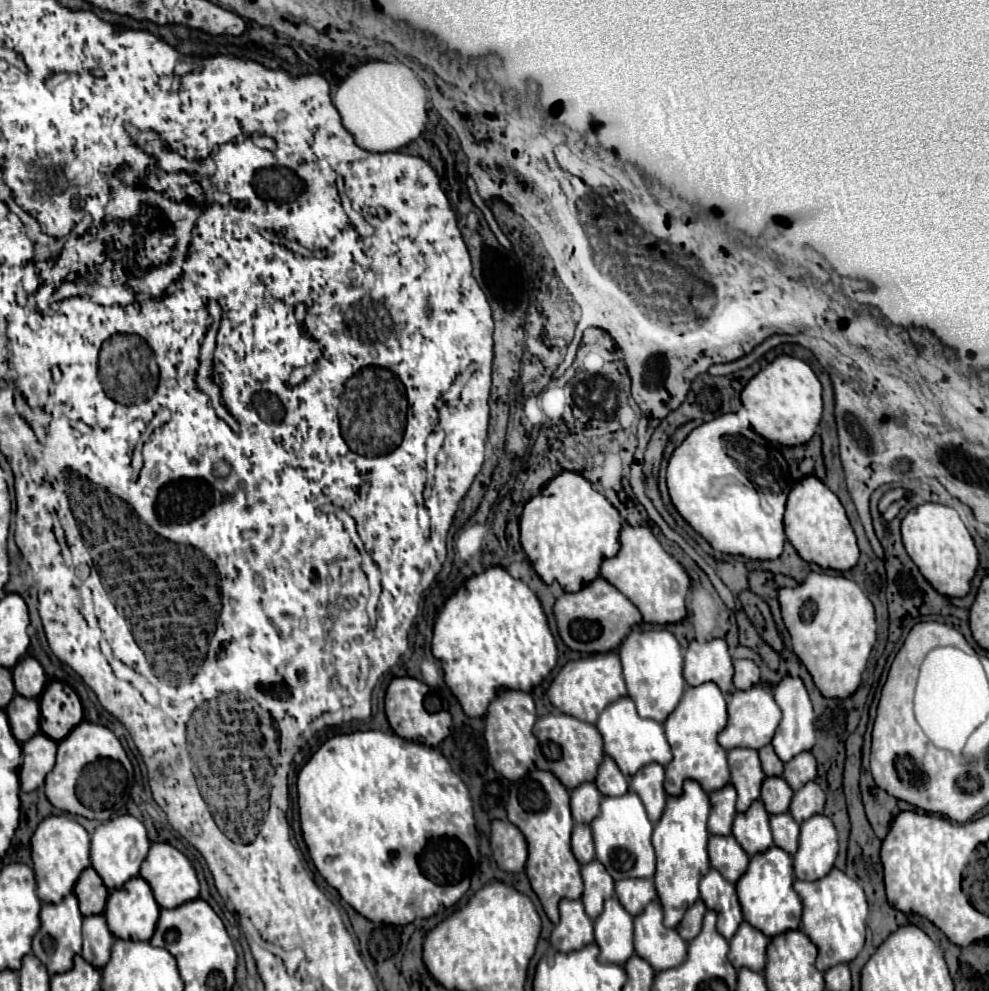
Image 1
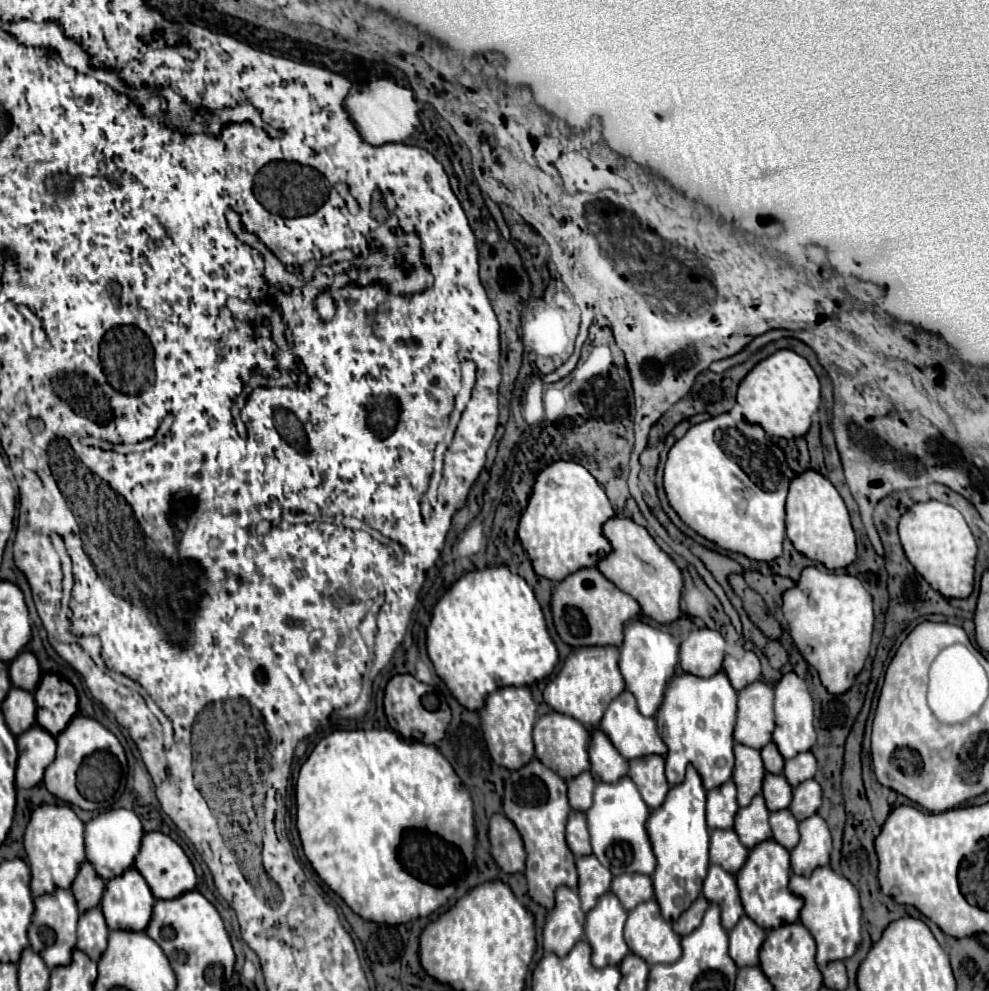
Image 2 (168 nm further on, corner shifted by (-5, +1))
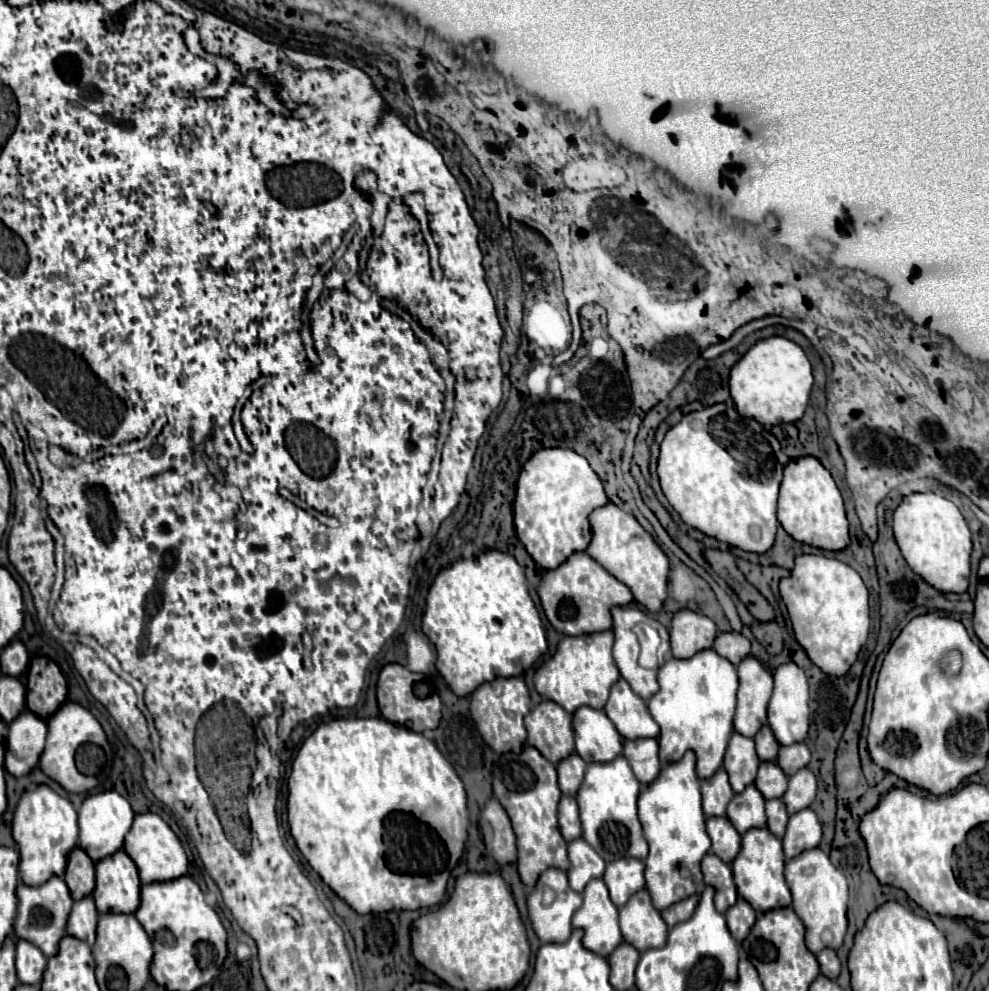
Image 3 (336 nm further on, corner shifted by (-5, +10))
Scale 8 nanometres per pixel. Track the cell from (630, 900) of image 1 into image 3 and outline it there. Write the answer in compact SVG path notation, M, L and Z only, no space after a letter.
M619 858L607 864L603 880L609 888L611 902L621 908L635 892L645 888L645 864L639 858Z

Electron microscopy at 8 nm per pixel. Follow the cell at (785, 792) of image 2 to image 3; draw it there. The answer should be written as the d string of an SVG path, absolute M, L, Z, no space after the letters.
M761 762L755 778L755 786L763 792L763 798L781 798L787 790L787 776L775 762Z

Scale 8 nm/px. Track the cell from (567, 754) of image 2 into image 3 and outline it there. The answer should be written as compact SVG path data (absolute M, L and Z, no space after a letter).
M551 700L539 702L525 716L525 728L527 744L537 748L553 764L575 752L571 714Z

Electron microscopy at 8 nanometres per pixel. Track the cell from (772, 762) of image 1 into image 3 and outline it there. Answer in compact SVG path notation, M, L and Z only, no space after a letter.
M763 726L757 734L755 734L755 748L757 748L757 756L759 760L765 762L773 762L777 760L777 750L779 750L779 742L775 740L773 732L769 726Z

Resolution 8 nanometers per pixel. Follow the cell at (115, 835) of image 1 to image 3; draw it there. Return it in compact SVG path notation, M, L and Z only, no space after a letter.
M113 790L87 796L79 808L79 848L83 848L95 862L115 854L123 846L123 838L131 828L133 816L135 814L131 810L131 804Z

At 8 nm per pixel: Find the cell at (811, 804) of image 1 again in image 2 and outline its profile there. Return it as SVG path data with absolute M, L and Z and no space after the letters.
M815 779L803 781L803 785L795 787L793 791L793 801L789 805L789 811L795 815L797 821L803 821L813 813L817 813L817 809L821 807L821 797L823 793Z

